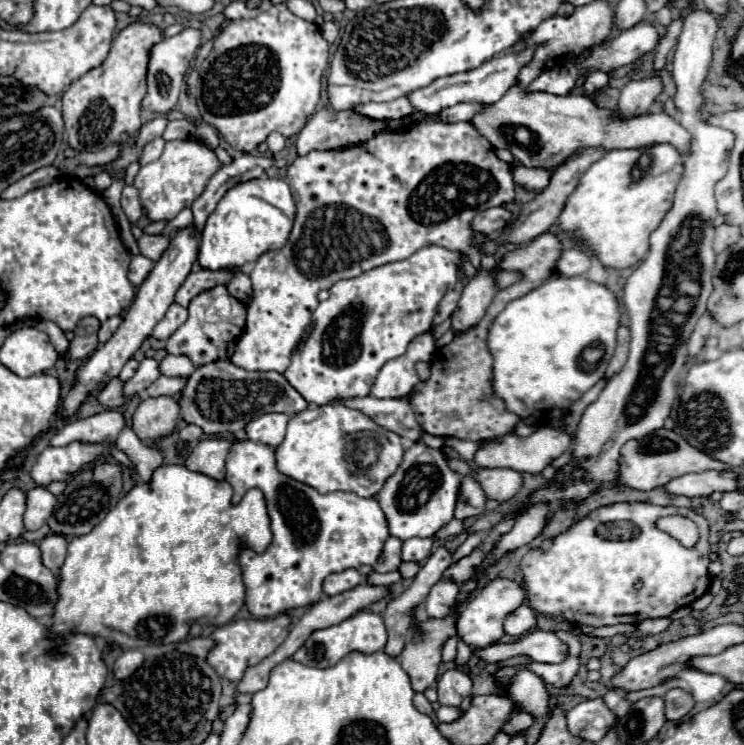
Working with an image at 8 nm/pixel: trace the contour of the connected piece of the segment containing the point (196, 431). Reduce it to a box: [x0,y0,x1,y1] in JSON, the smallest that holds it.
[180,425,202,443]

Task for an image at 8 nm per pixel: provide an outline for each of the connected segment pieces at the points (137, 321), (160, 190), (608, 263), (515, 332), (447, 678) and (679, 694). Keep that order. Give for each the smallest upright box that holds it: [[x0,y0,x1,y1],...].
[[62,225,198,419],[134,139,222,221],[558,143,684,269],[488,275,620,425],[438,669,472,705],[664,689,696,721]]

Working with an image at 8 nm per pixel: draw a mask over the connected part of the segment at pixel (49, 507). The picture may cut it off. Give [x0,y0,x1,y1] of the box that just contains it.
[24,487,56,531]

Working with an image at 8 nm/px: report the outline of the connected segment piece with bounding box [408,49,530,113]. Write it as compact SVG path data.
M530 49L506 51L500 57L494 57L494 59L482 63L480 67L476 67L472 71L464 71L464 73L456 73L456 75L436 79L428 87L422 87L422 89L410 93L408 97L410 97L412 105L414 105L414 109L422 111L422 113L438 113L440 109L462 103L462 101L494 103L510 89L510 85L518 83L518 69L522 65L526 65L526 61L530 61Z

